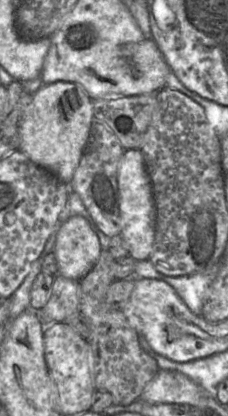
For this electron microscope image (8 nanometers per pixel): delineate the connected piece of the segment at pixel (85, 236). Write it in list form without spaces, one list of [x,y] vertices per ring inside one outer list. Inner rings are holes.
[[[74,216],[64,222],[53,248],[58,274],[80,281],[97,263],[101,254],[98,236],[85,218]]]

